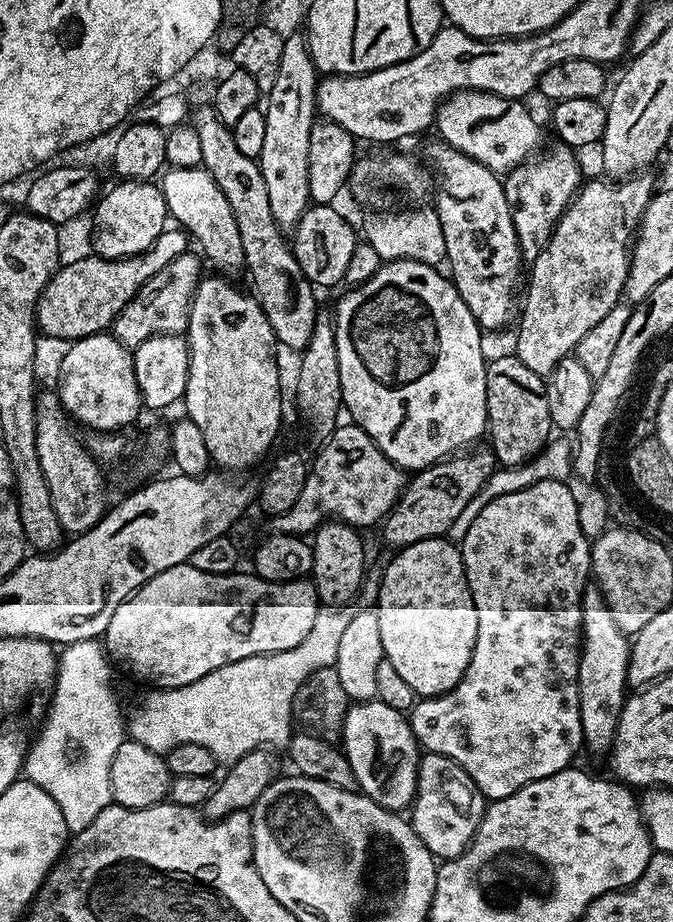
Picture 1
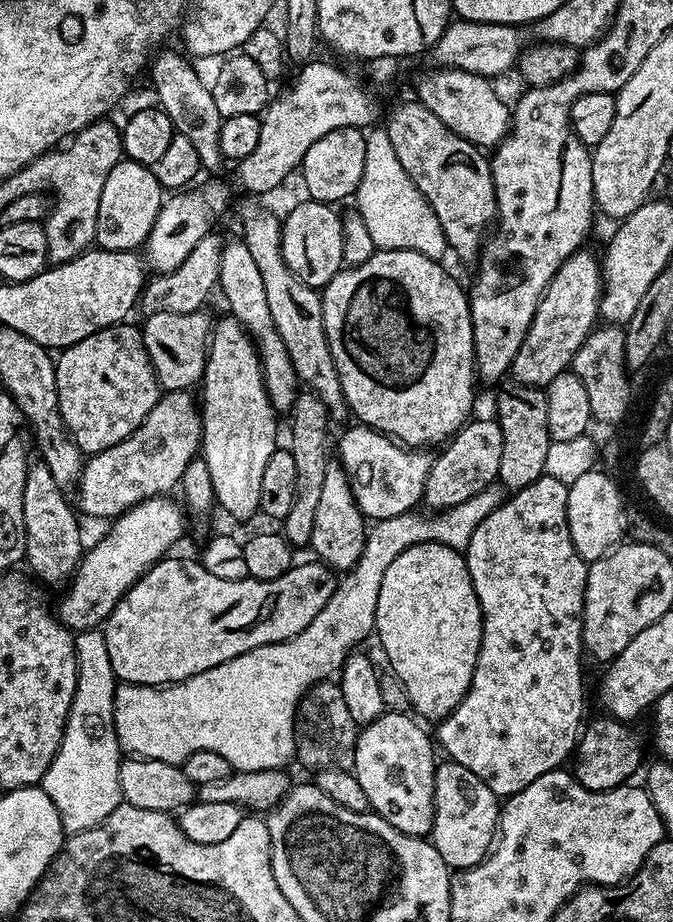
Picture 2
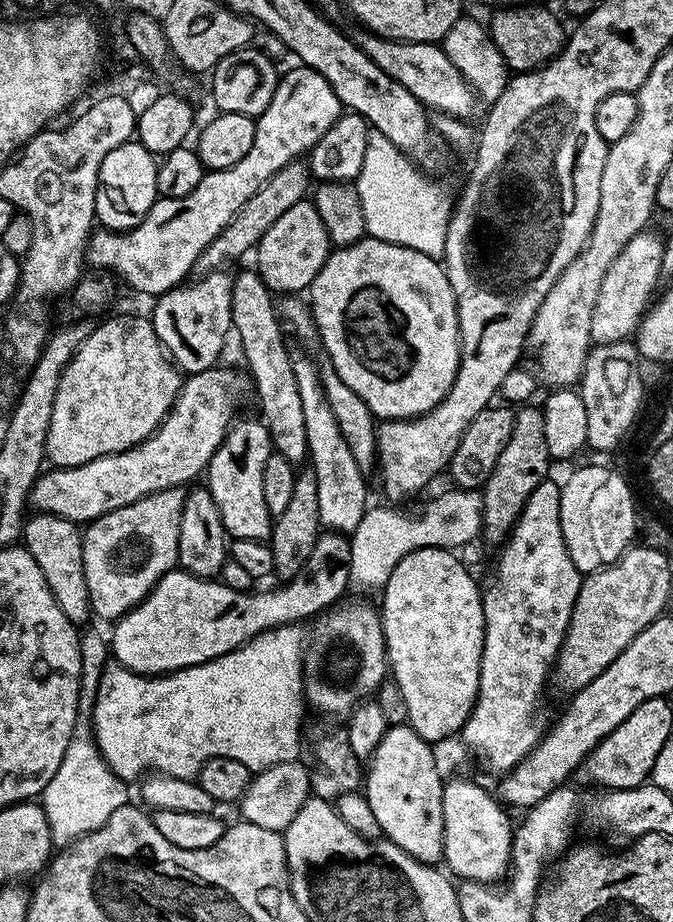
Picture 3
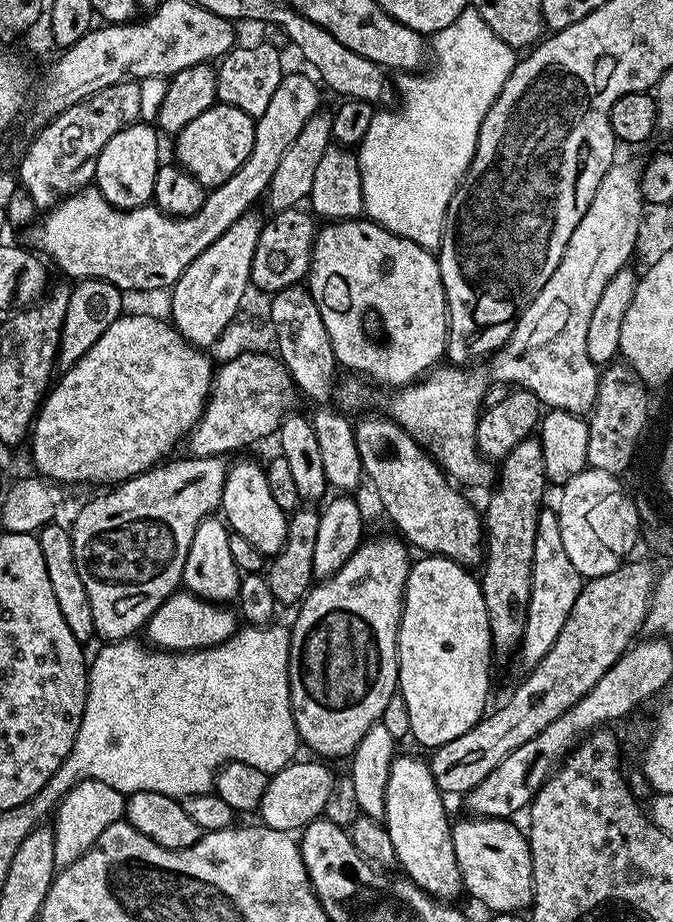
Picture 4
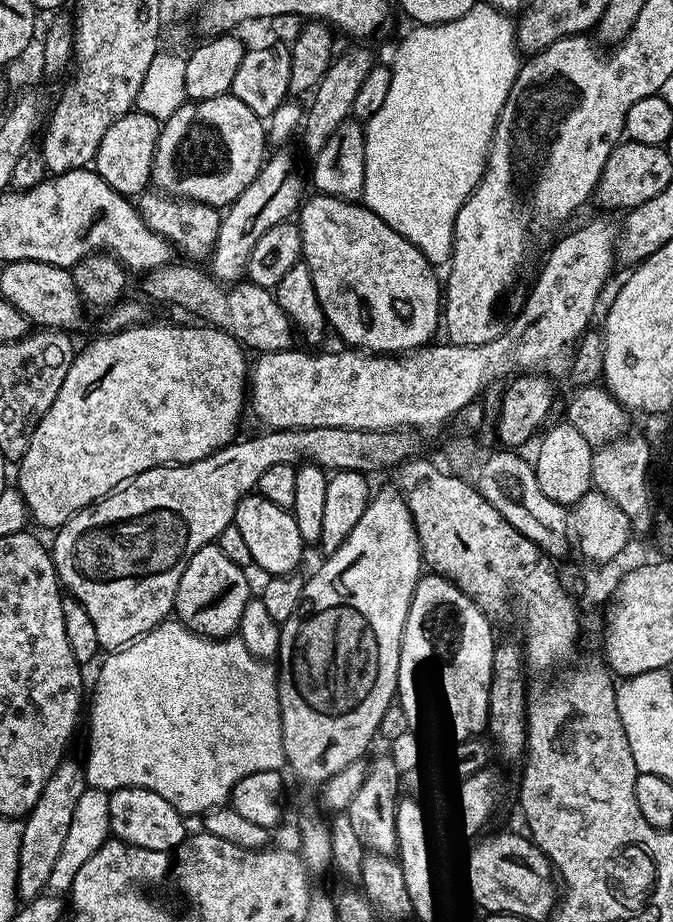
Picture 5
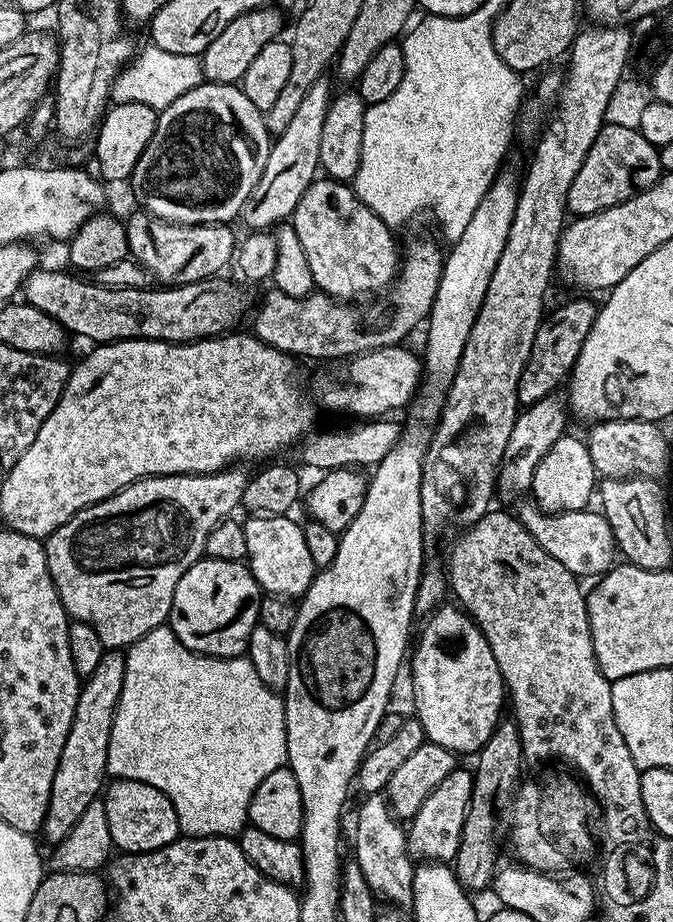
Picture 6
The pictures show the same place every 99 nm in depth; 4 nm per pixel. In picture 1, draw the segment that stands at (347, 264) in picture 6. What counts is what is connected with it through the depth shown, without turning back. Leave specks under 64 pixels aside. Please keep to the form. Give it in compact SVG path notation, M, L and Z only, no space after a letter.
M390 260L381 263L380 268L366 282L349 287L348 293L337 302L334 307L334 319L337 340L338 373L341 374L341 398L343 407L349 412L351 419L390 458L390 462L397 464L399 468L415 474L421 468L429 468L431 464L438 464L441 460L447 460L453 454L475 445L479 436L485 435L488 426L486 414L486 355L484 356L484 340L482 329L470 314L466 302L458 294L456 285L447 275L440 273L439 267L431 264L423 264L417 260Z

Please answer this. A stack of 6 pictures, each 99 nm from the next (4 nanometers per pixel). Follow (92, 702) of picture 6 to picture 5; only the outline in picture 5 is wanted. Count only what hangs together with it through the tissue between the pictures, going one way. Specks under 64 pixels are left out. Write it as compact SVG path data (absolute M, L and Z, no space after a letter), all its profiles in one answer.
M65 758L46 782L38 802L22 820L22 842L20 843L20 862L16 871L16 895L21 901L33 900L47 889L54 861L66 843L70 821L74 818L74 808L82 798L86 787L84 765L79 759Z

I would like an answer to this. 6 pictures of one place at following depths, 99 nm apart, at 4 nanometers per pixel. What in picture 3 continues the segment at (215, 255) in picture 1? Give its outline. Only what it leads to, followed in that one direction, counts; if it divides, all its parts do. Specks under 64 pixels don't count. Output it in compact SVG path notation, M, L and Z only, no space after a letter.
M255 270L232 276L232 327L235 339L237 336L244 347L244 360L248 363L249 372L247 375L254 385L254 392L256 388L256 400L260 403L259 415L268 428L274 451L282 454L282 458L286 458L293 466L303 465L308 460L308 443L302 398L294 378L293 353L288 352L288 344L284 341L286 332L278 315L274 294Z

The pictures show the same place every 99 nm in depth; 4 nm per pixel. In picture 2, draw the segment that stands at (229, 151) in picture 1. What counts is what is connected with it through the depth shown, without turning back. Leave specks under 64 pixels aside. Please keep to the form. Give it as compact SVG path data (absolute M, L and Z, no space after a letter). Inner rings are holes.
M165 47L165 52L157 51L150 60L152 80L150 87L156 91L160 99L159 107L172 119L172 127L179 135L190 138L194 150L198 150L201 169L216 168L222 164L220 155L220 125L222 118L218 114L218 106L214 103L211 88L202 84L195 74L193 61L183 51ZM248 198L240 208L240 216L244 219L242 239L262 273L270 314L274 318L274 326L278 326L282 342L286 345L286 354L290 354L290 362L294 362L294 370L301 385L325 404L329 417L333 421L349 419L350 409L344 397L342 382L338 378L338 366L334 362L334 354L330 354L330 342L326 338L321 293L306 286L306 282L298 279L294 270L286 266L286 258L282 258L280 249L281 217L263 212L252 200L255 199Z

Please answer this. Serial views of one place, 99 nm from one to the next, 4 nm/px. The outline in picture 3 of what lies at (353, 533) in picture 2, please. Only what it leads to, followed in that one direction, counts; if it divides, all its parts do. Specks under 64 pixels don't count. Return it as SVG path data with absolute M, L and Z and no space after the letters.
M299 354L293 355L294 378L298 382L298 394L302 398L302 415L306 421L306 442L308 443L308 460L317 479L318 514L321 525L329 532L351 534L362 514L370 507L368 501L368 484L366 473L354 462L354 454L346 438L342 438L342 429L330 411L330 402L322 390L320 369L317 361L307 360Z

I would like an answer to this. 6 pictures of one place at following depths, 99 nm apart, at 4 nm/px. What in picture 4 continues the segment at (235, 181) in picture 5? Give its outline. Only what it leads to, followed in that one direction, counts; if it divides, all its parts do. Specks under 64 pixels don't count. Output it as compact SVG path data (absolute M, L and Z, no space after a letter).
M215 103L210 110L198 114L194 122L186 122L181 132L175 133L175 163L185 168L205 189L211 190L217 184L226 182L250 158L250 150L254 146L256 120L247 116L229 104Z

